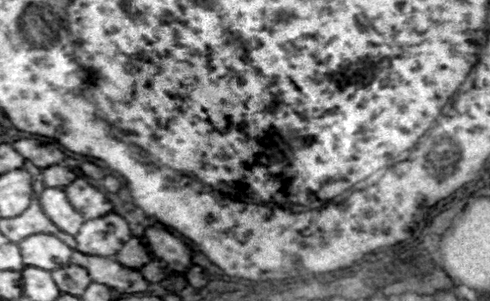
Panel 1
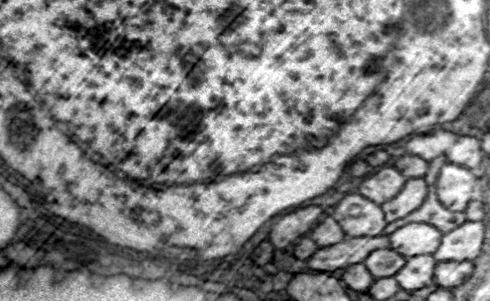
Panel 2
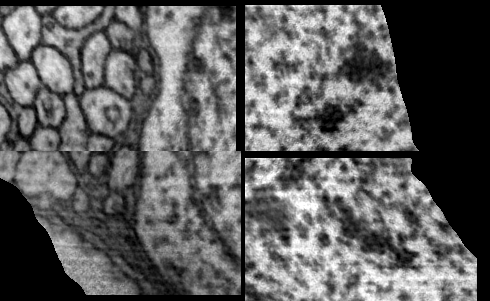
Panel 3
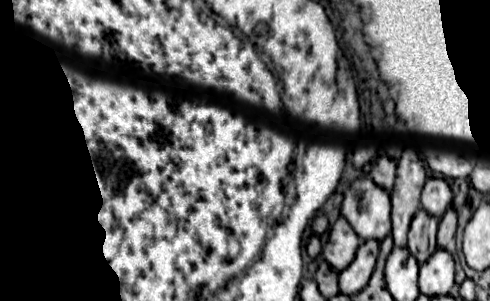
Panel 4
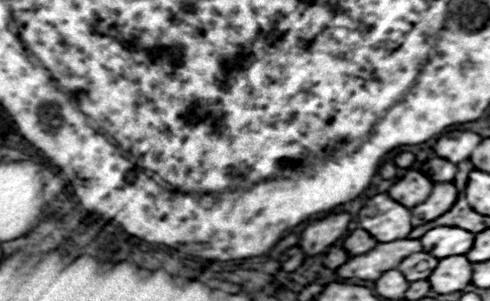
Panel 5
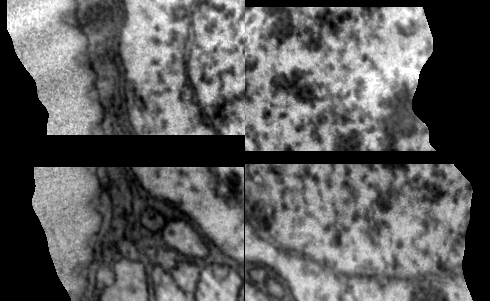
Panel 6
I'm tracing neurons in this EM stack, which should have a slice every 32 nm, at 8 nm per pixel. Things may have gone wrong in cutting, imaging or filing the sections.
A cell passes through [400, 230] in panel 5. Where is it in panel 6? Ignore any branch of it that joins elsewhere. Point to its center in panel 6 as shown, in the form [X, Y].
[218, 297]

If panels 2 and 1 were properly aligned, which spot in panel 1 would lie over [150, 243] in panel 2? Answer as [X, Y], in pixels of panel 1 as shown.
[310, 266]

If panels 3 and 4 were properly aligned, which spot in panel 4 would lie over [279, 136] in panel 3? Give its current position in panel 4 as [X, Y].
[209, 134]

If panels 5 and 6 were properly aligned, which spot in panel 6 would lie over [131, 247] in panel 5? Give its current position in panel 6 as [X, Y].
[107, 40]

